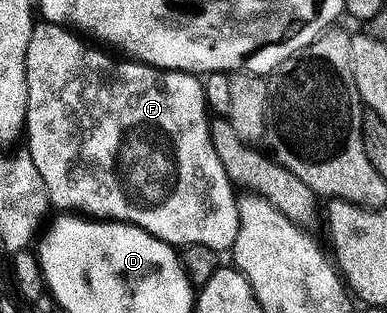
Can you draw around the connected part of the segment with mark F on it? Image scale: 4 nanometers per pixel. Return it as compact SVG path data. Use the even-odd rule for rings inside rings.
M46 21L36 22L33 37L29 41L29 57L27 58L27 80L29 81L29 105L27 106L27 130L25 132L26 154L33 157L33 165L37 165L37 173L45 180L45 189L49 189L51 206L59 213L78 213L96 221L128 223L140 227L145 233L170 243L176 249L205 245L220 253L230 252L237 241L237 233L241 229L239 216L239 200L237 188L232 183L229 173L225 173L225 165L221 165L221 157L217 157L217 149L213 149L211 136L212 120L207 119L207 95L203 92L204 80L198 75L190 75L184 71L162 71L159 67L149 67L146 63L123 61L118 63L98 51L98 46L84 41L74 30L58 23Z

